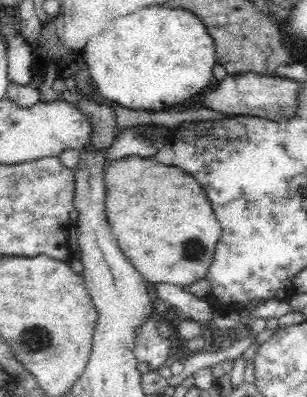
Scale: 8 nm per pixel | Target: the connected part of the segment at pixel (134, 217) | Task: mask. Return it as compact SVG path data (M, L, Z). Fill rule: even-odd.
M128 156L109 162L104 168L106 183L106 217L112 227L112 233L122 249L126 259L142 274L144 280L152 283L169 283L184 288L204 278L206 271L213 262L214 247L220 239L220 225L212 213L210 201L206 199L204 189L198 185L194 177L184 173L178 167L166 167L154 161L142 161L140 157ZM134 191L150 191L144 195L146 199L138 199Z

